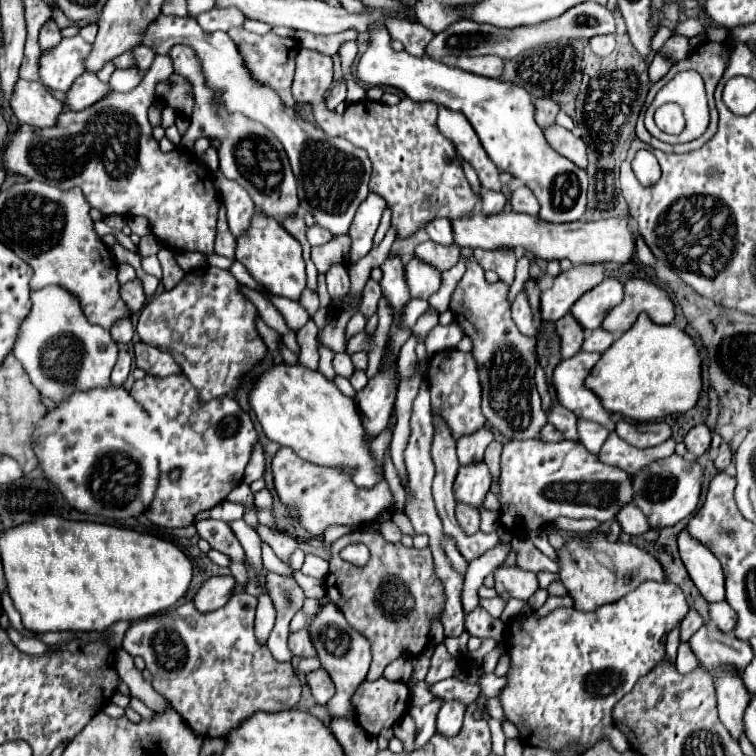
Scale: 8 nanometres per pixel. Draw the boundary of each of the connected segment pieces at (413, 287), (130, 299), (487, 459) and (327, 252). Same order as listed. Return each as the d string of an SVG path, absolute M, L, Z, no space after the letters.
M412 257L410 263L406 265L406 281L410 287L410 295L416 299L428 299L432 293L436 293L440 289L442 283L442 273L430 265L424 263L418 257Z
M134 279L134 281L130 281L130 283L120 285L120 297L122 297L122 301L126 303L126 307L130 309L130 313L140 311L140 309L144 307L144 303L146 303L146 295L144 295L144 291L142 291L140 279Z
M492 441L490 447L484 453L484 463L488 465L490 473L492 473L492 493L496 493L496 471L500 467L500 451L502 451L502 443L500 441Z
M348 233L334 237L332 243L312 247L312 261L318 269L318 273L326 273L336 263L348 265L348 255L350 255L348 249L350 249L350 235Z

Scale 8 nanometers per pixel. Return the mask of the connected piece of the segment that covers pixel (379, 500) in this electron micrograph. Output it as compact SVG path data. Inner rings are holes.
M280 447L272 461L272 473L278 497L288 507L288 511L298 519L298 523L312 535L322 535L324 529L332 523L338 525L360 525L370 523L380 511L388 509L392 503L392 493L388 483L382 481L372 491L364 491L340 475L340 471L328 471L328 467L316 467L314 463L304 463L296 459L296 453L288 447Z

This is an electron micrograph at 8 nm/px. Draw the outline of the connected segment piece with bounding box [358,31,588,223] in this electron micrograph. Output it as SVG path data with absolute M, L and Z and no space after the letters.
M376 31L370 41L372 45L358 63L360 81L370 85L392 85L418 103L432 101L448 107L450 111L462 113L474 127L482 147L496 167L512 173L516 179L522 179L526 187L532 189L540 203L540 219L550 223L568 223L578 221L584 215L588 187L586 171L548 147L542 129L532 117L532 95L524 91L524 87L448 67L430 57L412 57L406 51L396 53L390 47L388 31Z

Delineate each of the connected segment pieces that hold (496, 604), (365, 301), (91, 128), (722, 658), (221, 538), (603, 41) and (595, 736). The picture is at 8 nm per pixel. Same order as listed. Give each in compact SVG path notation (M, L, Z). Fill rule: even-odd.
M480 599L480 607L484 607L492 617L500 617L502 615L502 609L504 609L504 603L500 603L498 599Z
M368 281L366 289L364 289L364 293L362 293L362 303L360 303L360 309L358 309L358 311L370 317L372 313L376 313L376 307L378 307L380 297L382 297L380 285L378 285L376 281Z
M158 55L152 67L146 71L142 83L128 91L118 93L112 91L108 99L84 109L70 111L66 109L60 115L60 123L50 129L34 129L28 125L20 125L8 147L4 149L4 167L26 179L36 179L50 183L60 189L80 187L88 203L100 209L104 215L144 215L150 219L152 233L174 251L202 251L206 255L214 253L214 237L216 237L216 221L220 211L220 201L214 189L214 181L208 175L206 167L198 161L194 163L190 155L180 149L170 153L162 153L158 141L152 137L152 125L148 123L148 107L154 101L156 85L170 79L174 73L172 59L166 55Z
M700 627L690 637L692 653L696 655L700 667L710 675L718 671L744 673L746 665L752 661L754 653L746 641L740 641L728 633L716 631L714 627Z
M202 519L194 523L198 535L210 543L210 547L230 557L230 571L238 583L248 581L248 569L244 561L244 549L234 537L232 529L224 521L216 519Z
M600 35L600 37L590 39L590 47L598 57L608 57L614 51L614 45L616 45L614 35L604 35L604 37Z
M646 581L620 601L594 613L556 607L542 619L534 615L512 619L504 629L510 671L500 703L506 717L518 727L522 743L562 751L570 745L590 749L608 737L616 751L628 751L624 734L612 725L612 709L640 677L664 659L668 633L682 623L688 611L680 587L668 581Z

